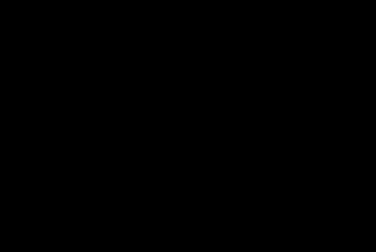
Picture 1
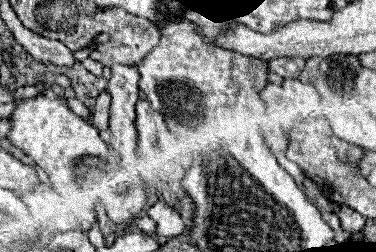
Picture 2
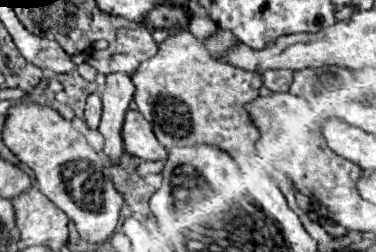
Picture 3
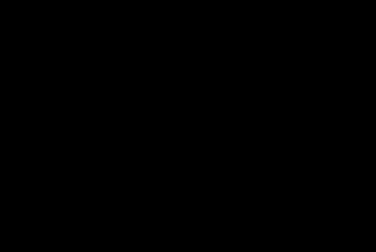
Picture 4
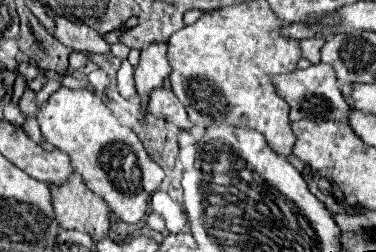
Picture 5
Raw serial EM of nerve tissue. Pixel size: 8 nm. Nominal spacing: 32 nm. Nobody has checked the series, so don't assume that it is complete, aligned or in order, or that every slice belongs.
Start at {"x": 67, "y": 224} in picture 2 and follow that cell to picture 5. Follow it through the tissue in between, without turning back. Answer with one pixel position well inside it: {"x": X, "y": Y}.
{"x": 78, "y": 206}

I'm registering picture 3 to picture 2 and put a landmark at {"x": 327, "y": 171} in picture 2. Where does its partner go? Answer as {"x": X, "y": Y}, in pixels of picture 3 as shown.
{"x": 317, "y": 184}

